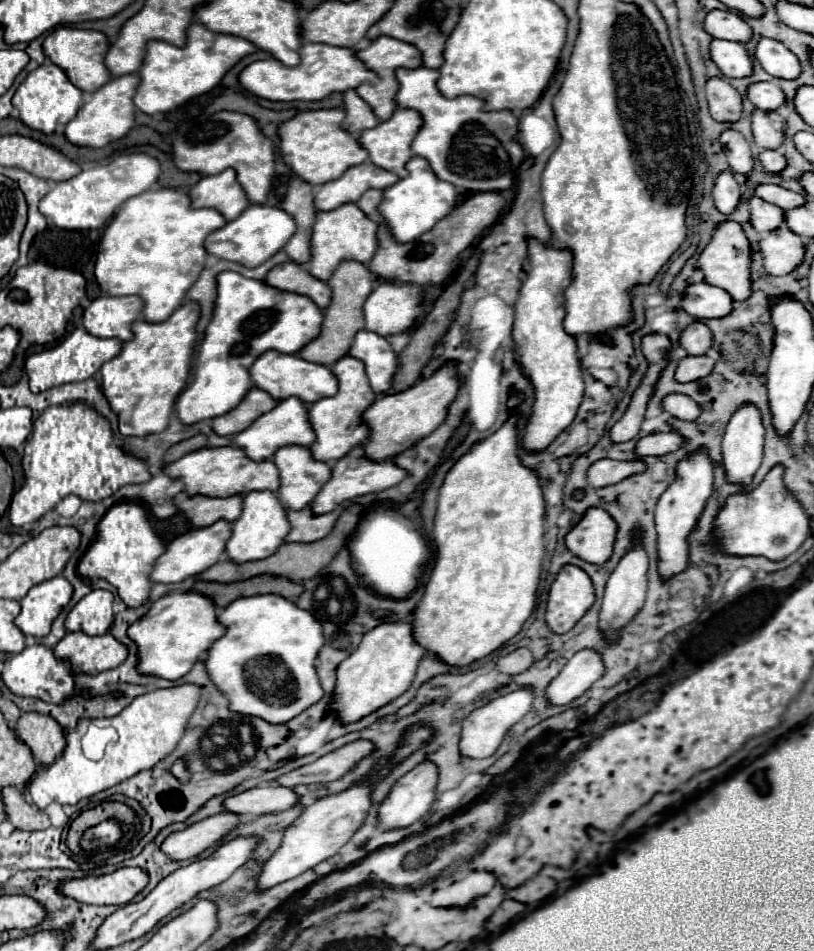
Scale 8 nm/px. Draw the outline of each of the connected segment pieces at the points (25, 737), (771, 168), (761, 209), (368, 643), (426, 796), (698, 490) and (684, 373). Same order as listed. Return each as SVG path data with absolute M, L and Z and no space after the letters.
M25 712L17 722L17 732L41 766L51 766L65 750L65 730L47 714Z
M763 150L759 154L759 160L763 168L771 174L781 174L781 170L785 170L785 156L779 154L777 150Z
M757 196L749 200L749 206L751 206L751 224L759 234L777 230L777 226L785 222L785 212L779 206L773 206Z
M411 622L379 624L377 628L369 630L357 650L345 658L341 666L337 666L337 682L327 710L333 712L341 724L353 724L377 712L409 690L417 664L423 656L425 650L413 640Z
M423 762L415 766L411 772L407 772L405 776L401 776L395 782L395 786L389 790L385 800L379 804L377 830L387 832L387 830L397 830L397 828L407 828L413 822L421 820L427 814L431 802L435 800L435 784L437 784L437 768L431 762Z
M697 452L687 460L679 462L677 478L661 494L655 508L655 530L657 530L657 572L665 582L681 574L689 566L689 534L697 528L697 522L705 510L709 496L713 494L713 462L707 454Z
M687 356L679 362L675 378L679 382L693 382L693 380L701 380L705 376L711 374L715 366L715 360L711 356Z

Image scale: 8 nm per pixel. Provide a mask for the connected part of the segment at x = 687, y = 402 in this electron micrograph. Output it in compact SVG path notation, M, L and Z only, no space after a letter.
M669 394L663 400L663 408L679 420L697 420L701 414L701 406L685 394Z

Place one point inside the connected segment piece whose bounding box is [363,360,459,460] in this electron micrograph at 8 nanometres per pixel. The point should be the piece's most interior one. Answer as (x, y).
(397, 421)

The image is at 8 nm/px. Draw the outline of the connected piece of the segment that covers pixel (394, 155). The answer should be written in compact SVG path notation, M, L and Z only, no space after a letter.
M395 110L389 120L365 130L359 136L359 144L369 152L375 166L405 178L405 162L413 156L409 142L413 142L417 130L421 130L421 114L417 110Z

